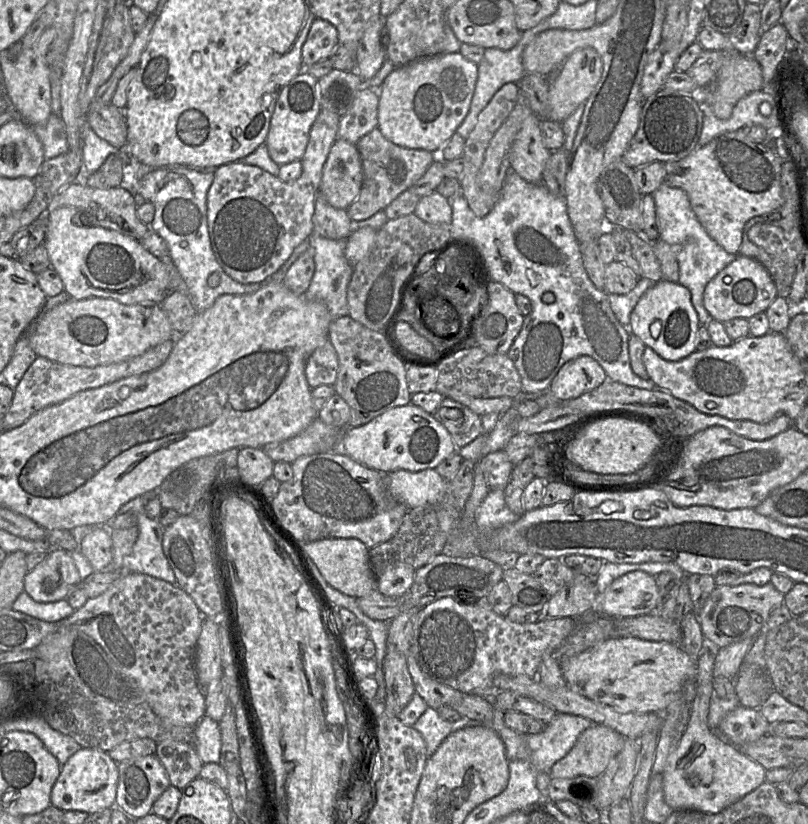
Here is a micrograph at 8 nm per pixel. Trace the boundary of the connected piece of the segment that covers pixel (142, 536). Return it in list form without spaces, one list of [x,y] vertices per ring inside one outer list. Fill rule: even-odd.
[[[135,497],[123,504],[108,523],[112,523],[115,517],[127,511],[137,515],[139,535],[132,551],[124,558],[123,572],[146,574],[179,587],[175,574],[163,553],[164,527],[156,519],[148,517],[144,510],[143,497]]]

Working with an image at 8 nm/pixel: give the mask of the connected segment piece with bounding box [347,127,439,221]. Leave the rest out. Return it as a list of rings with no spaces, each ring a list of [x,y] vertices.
[[[378,127],[363,136],[356,144],[362,161],[363,180],[359,196],[347,209],[351,220],[362,221],[384,211],[401,193],[408,190],[438,159],[439,153],[400,147],[388,141]]]

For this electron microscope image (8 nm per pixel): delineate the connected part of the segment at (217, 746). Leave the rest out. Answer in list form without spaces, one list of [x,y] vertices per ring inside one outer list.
[[[204,715],[194,727],[195,750],[204,764],[219,763],[222,739],[219,722]]]

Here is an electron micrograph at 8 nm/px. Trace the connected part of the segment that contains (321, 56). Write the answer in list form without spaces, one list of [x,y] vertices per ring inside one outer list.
[[[314,19],[302,46],[302,63],[309,67],[319,61],[329,59],[340,45],[337,29],[328,21]]]

